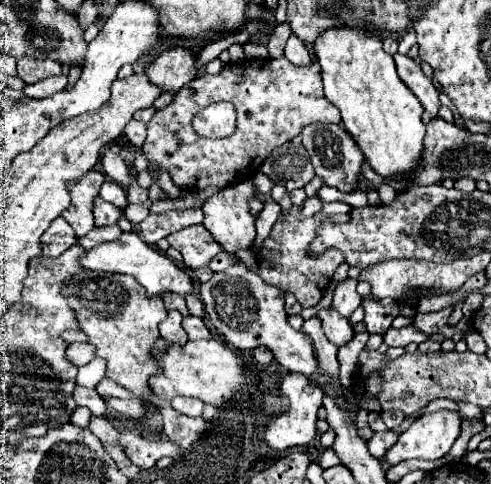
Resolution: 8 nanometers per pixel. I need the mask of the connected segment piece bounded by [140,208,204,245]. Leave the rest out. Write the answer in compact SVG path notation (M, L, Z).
M189 208L185 210L171 210L158 213L158 215L148 215L140 223L140 237L148 243L154 245L160 239L168 237L170 233L176 233L184 227L202 224L204 214L201 208Z

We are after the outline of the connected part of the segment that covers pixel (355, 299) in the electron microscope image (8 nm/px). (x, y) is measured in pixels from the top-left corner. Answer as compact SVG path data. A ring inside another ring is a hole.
M344 279L336 285L334 289L334 301L332 301L332 307L344 315L344 317L350 317L362 303L362 297L358 295L356 291L356 283L354 279Z

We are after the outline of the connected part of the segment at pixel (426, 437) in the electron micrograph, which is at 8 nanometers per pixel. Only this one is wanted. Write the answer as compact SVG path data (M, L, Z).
M454 411L424 413L404 433L400 433L398 441L386 451L384 463L388 463L392 467L392 465L398 465L406 459L428 459L428 461L440 459L450 451L450 447L454 445L458 435L460 435L460 417L458 417L458 413L454 413Z

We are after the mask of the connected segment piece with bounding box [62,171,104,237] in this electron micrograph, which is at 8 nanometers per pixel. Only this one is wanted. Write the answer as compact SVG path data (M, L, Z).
M90 171L80 183L76 183L70 191L72 205L68 211L64 211L64 219L72 225L78 237L86 235L94 227L94 215L92 215L92 201L100 191L100 185L104 183L104 175L100 171Z

